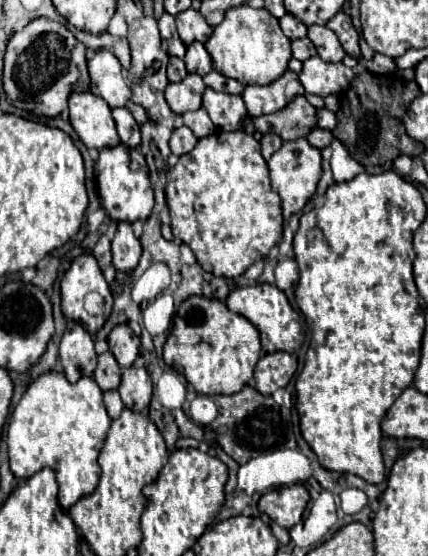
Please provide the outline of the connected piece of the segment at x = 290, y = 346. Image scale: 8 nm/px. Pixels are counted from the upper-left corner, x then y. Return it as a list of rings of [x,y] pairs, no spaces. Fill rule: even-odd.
[[[257,283],[257,285],[237,287],[227,297],[227,307],[233,313],[239,313],[239,315],[247,317],[259,329],[261,345],[263,345],[265,353],[275,353],[275,351],[295,353],[304,343],[304,335],[301,330],[301,323],[299,323],[299,313],[291,307],[285,293],[281,289],[277,289],[275,285]]]

